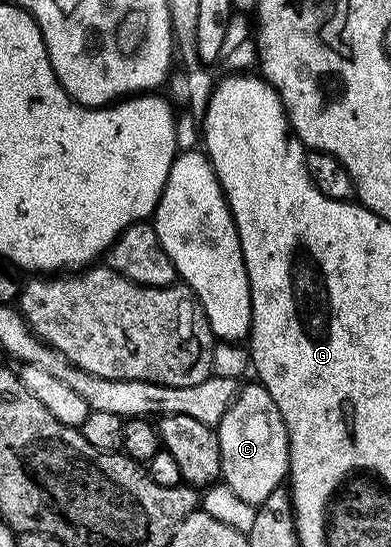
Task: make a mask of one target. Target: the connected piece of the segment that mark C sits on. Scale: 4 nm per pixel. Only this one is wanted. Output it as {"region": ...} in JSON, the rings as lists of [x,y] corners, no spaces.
{"region":[[[261,384],[243,385],[238,397],[218,421],[217,431],[222,457],[221,481],[241,500],[261,504],[287,481],[290,472],[290,441],[276,408],[276,400]]]}

